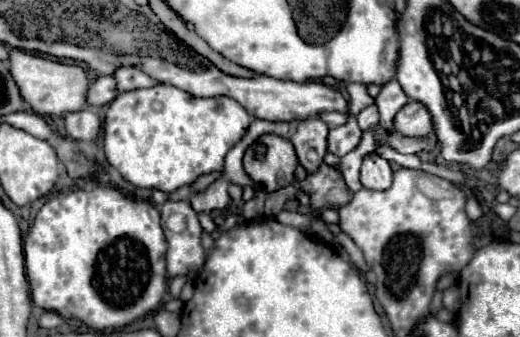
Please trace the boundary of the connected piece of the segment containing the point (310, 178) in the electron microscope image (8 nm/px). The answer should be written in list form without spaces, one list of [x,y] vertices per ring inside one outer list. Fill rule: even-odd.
[[[321,165],[315,173],[309,173],[305,181],[301,181],[301,189],[311,193],[311,207],[317,211],[323,207],[339,209],[353,197],[353,193],[345,187],[343,175],[329,165]]]

